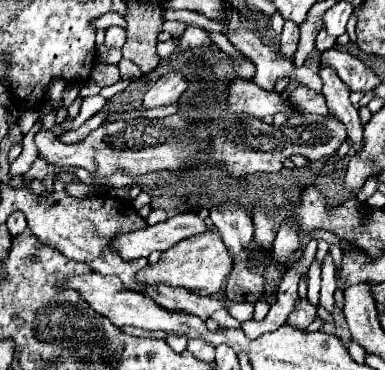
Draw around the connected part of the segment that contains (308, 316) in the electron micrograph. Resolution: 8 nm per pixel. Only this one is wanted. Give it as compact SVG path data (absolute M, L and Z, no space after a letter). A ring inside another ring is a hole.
M298 299L294 309L286 317L286 325L292 325L296 329L306 329L316 319L316 309L310 305L308 299Z

